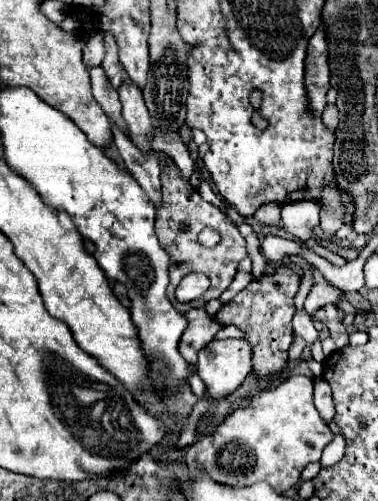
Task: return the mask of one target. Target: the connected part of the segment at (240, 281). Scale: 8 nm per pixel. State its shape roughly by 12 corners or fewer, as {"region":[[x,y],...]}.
{"region":[[236,273],[230,287],[220,295],[228,303],[252,281],[252,273]]}

